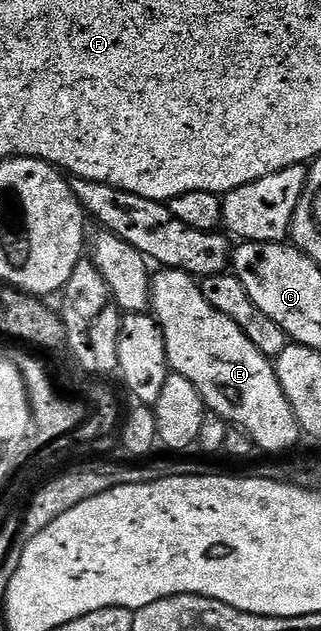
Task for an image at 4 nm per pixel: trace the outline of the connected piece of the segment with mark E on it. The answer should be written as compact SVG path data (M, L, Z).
M170 269L156 270L151 281L150 310L163 331L168 368L197 385L208 412L219 415L228 424L245 428L260 452L290 452L287 450L301 436L301 423L291 408L288 392L281 389L274 362L262 355L225 313L217 313L205 301L196 276Z

